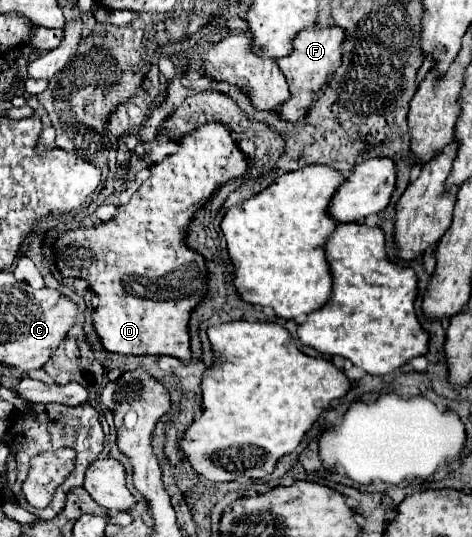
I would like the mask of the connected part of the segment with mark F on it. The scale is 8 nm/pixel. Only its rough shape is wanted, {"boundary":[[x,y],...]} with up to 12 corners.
{"boundary":[[341,28],[303,30],[275,60],[287,78],[281,120],[305,116],[341,62]]}

